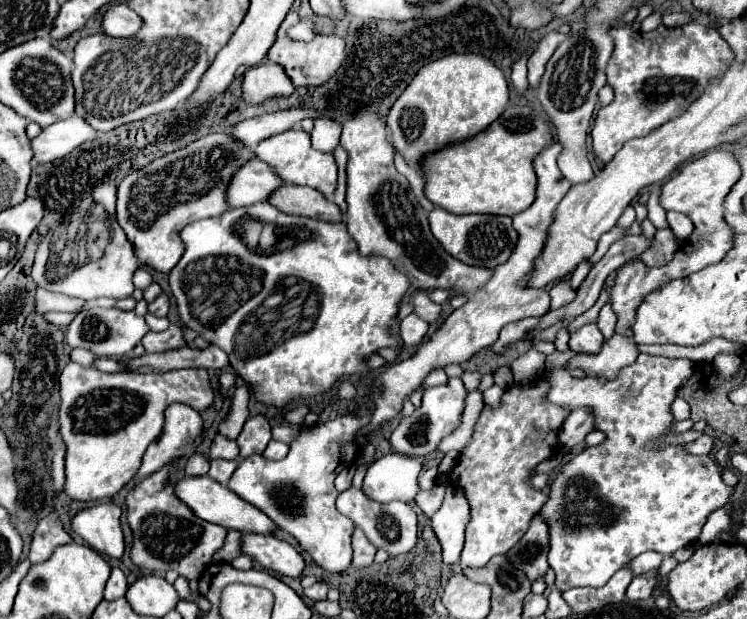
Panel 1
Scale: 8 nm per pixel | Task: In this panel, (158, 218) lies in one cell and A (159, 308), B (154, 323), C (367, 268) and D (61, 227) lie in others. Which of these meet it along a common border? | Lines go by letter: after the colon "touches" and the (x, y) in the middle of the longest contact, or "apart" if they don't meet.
A: apart
B: apart
C: touches (182, 240)
D: touches (123, 229)

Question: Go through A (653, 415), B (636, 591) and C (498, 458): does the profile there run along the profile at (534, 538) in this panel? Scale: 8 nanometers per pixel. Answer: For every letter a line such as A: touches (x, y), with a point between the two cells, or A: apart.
A: touches (548, 538)
B: apart
C: touches (522, 536)

